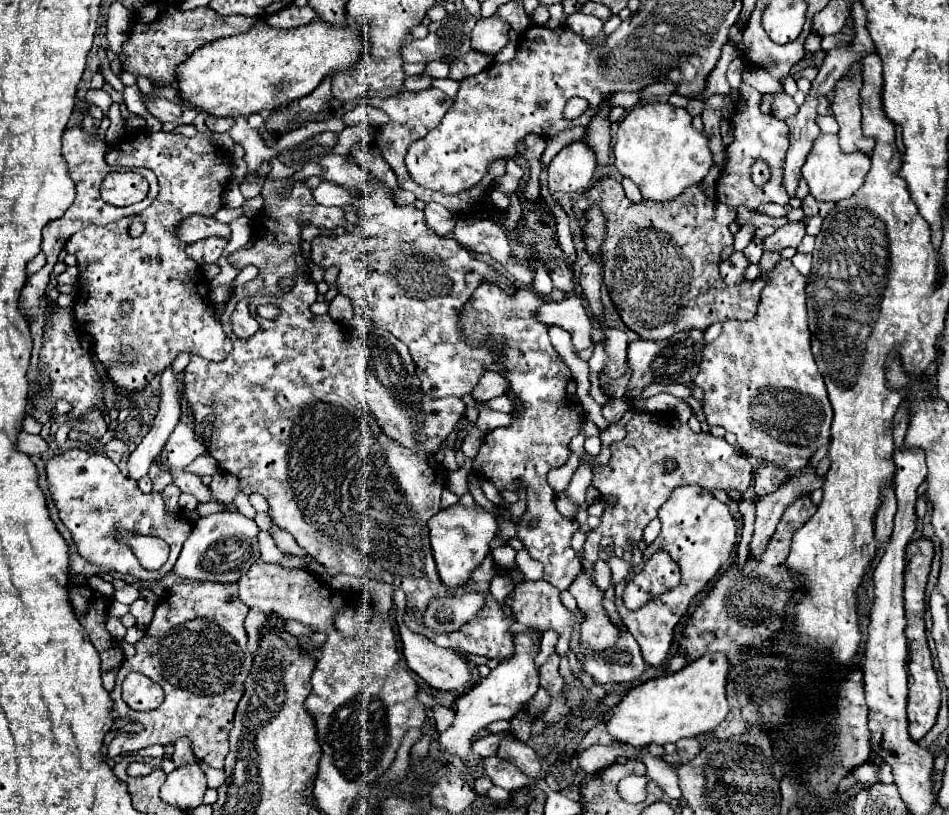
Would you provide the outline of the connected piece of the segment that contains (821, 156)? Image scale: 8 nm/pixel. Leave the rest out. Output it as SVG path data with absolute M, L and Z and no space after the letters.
M820 135L802 167L802 177L810 187L810 195L816 201L832 201L838 203L842 199L852 197L862 185L864 177L870 171L870 157L864 153L842 153L836 135Z

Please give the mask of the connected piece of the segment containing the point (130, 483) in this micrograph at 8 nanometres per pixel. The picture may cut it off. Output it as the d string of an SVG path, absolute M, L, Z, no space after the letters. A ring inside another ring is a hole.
M72 449L60 457L50 459L46 463L46 473L52 499L60 511L60 519L70 529L72 539L78 545L78 553L86 561L120 575L130 575L144 583L158 583L170 573L182 551L182 543L192 533L192 523L188 523L182 513L172 515L158 491L142 493L138 483L122 475L112 459L104 455L92 455L82 449ZM116 525L136 535L154 535L164 539L170 545L168 561L158 571L142 569L134 551L116 539Z

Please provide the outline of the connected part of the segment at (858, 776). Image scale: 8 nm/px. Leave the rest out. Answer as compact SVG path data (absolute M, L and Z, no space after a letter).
M864 763L864 765L856 767L848 777L842 779L838 791L846 791L854 783L864 783L864 785L878 783L878 775L880 775L880 765L878 763Z

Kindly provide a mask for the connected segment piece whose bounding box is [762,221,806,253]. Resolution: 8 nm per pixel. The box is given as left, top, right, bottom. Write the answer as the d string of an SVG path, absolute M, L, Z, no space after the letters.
M802 221L798 223L788 223L786 227L780 227L774 235L762 239L764 243L764 251L770 251L770 253L778 253L786 247L798 247L798 243L802 241L802 237L806 235L804 227L802 227Z

